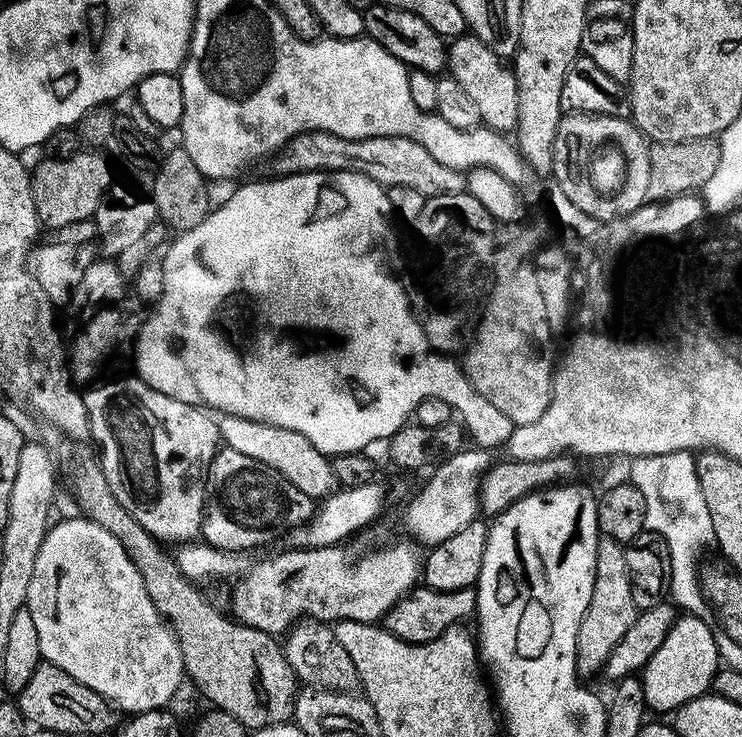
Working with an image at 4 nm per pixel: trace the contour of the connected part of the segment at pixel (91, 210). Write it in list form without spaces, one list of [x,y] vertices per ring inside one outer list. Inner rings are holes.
[[[81,150],[65,160],[44,158],[31,173],[34,206],[45,229],[55,230],[70,222],[93,219],[104,191],[114,183],[108,160],[100,150]]]

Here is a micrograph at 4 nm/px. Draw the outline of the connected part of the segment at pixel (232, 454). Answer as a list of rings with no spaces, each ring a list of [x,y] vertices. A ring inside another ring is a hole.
[[[221,447],[216,456],[209,460],[206,480],[210,485],[210,495],[207,497],[204,510],[202,540],[211,548],[239,553],[248,550],[244,548],[260,548],[263,544],[278,539],[283,532],[288,532],[291,528],[299,529],[312,518],[313,497],[302,494],[302,490],[286,482],[274,469],[259,464],[254,458],[246,458],[246,454],[238,454],[238,450],[233,448]]]

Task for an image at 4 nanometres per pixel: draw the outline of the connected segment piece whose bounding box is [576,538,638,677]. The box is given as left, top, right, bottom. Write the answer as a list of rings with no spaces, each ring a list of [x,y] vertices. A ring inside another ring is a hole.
[[[604,538],[601,539],[596,551],[594,590],[590,594],[590,604],[586,606],[582,626],[578,626],[578,638],[576,639],[576,671],[581,677],[592,676],[603,669],[614,646],[622,642],[622,634],[630,630],[630,626],[638,615],[638,609],[630,590],[630,574],[626,570],[624,550],[625,545],[616,540]]]

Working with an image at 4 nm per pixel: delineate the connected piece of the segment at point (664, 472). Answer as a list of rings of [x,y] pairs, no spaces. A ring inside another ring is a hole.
[[[684,450],[668,455],[640,457],[633,459],[630,466],[629,481],[646,502],[644,529],[660,536],[666,542],[670,554],[669,597],[678,608],[682,608],[681,611],[689,615],[701,615],[704,602],[699,591],[698,560],[704,548],[715,543],[715,536],[706,498],[698,483],[695,455]]]

